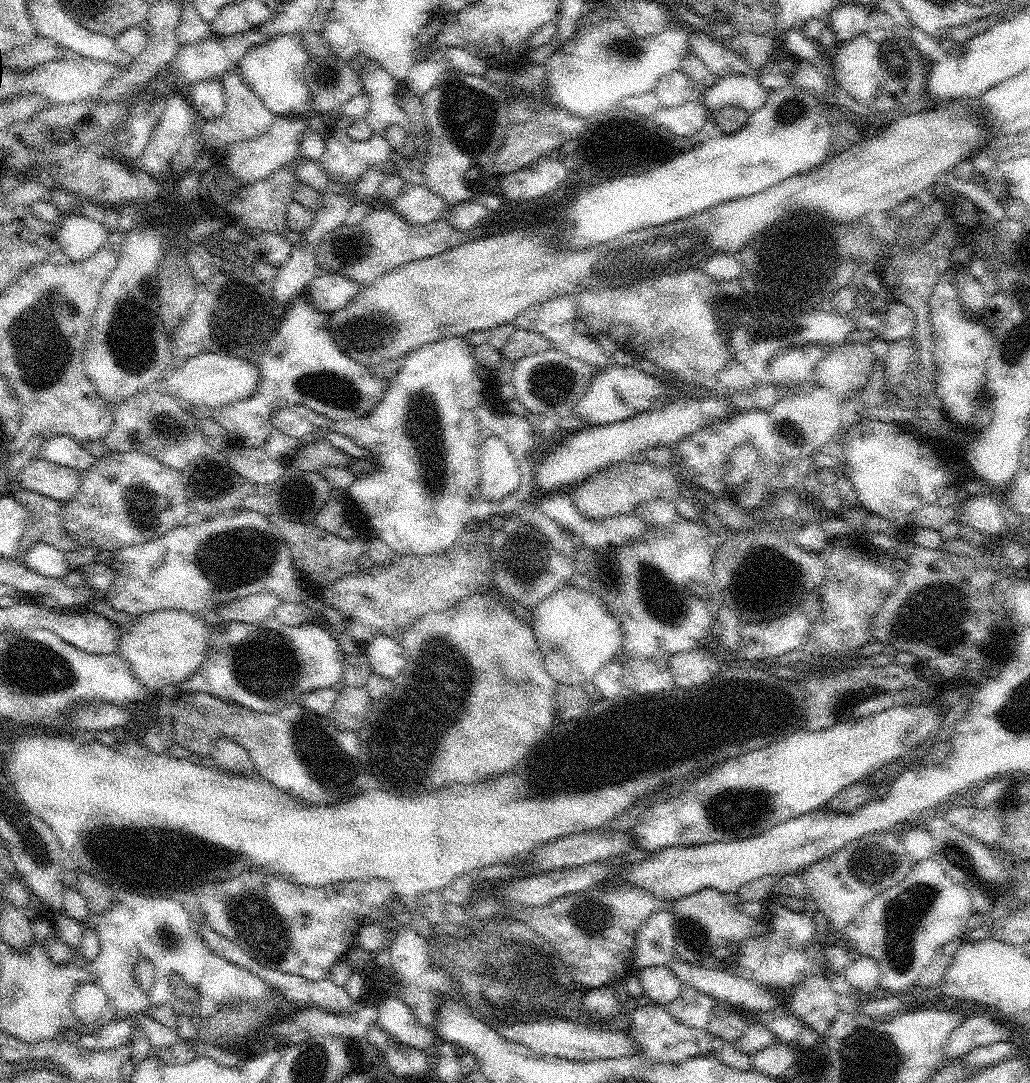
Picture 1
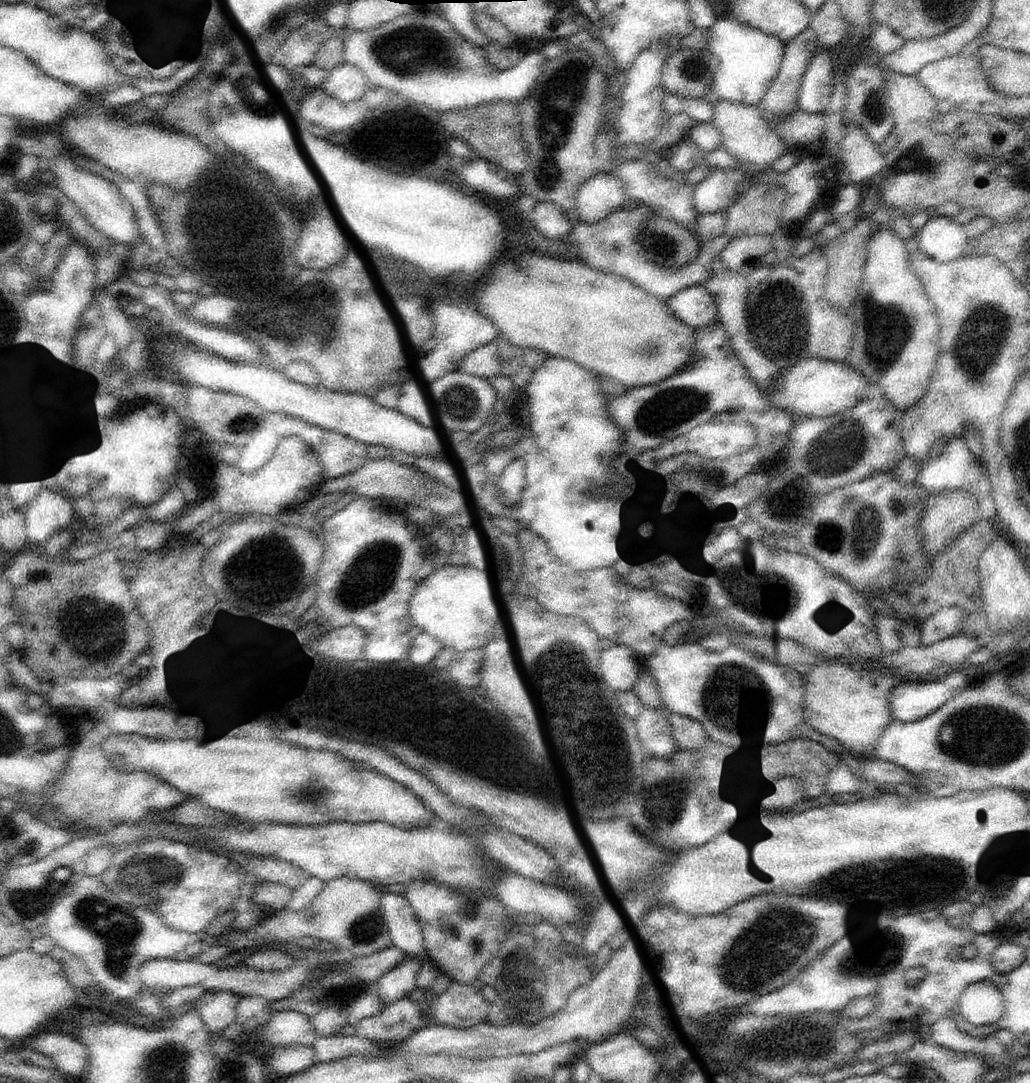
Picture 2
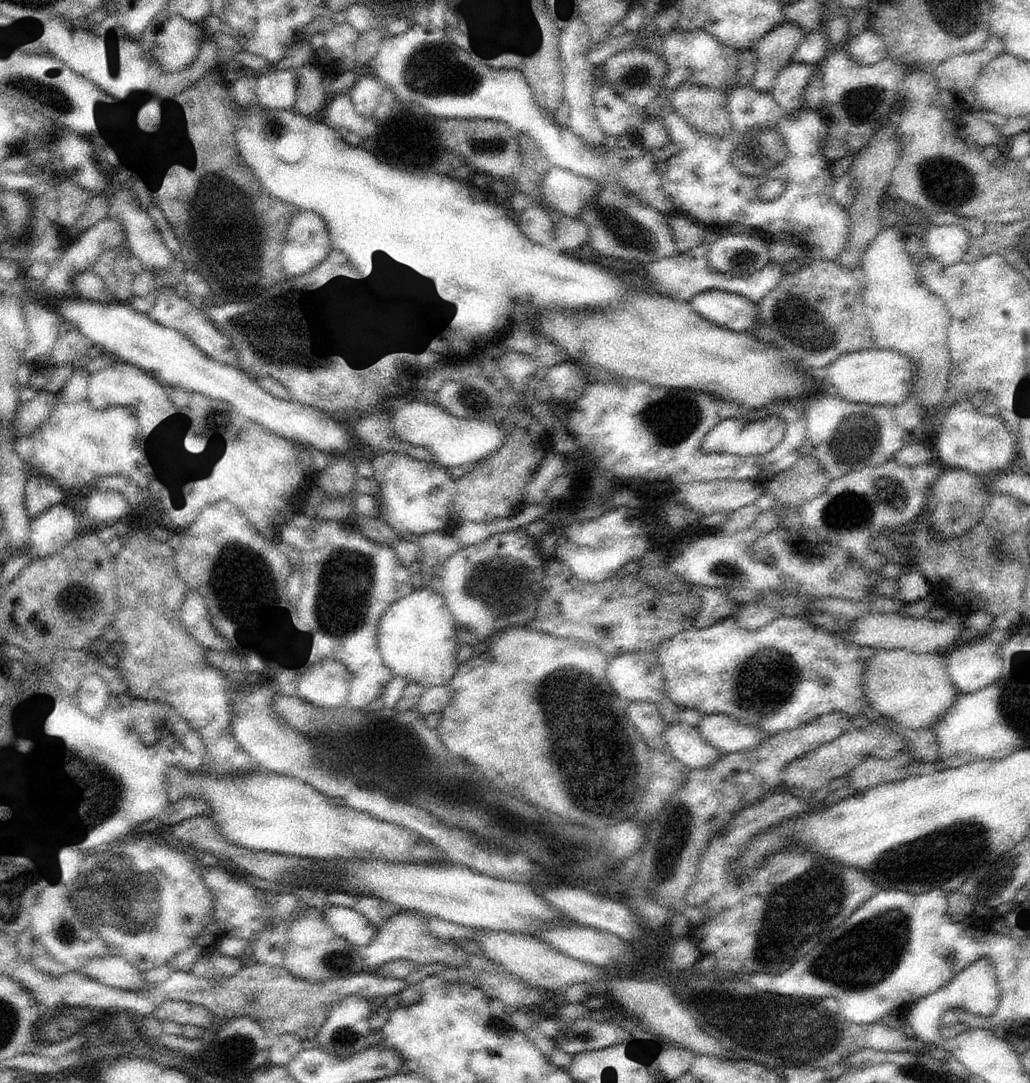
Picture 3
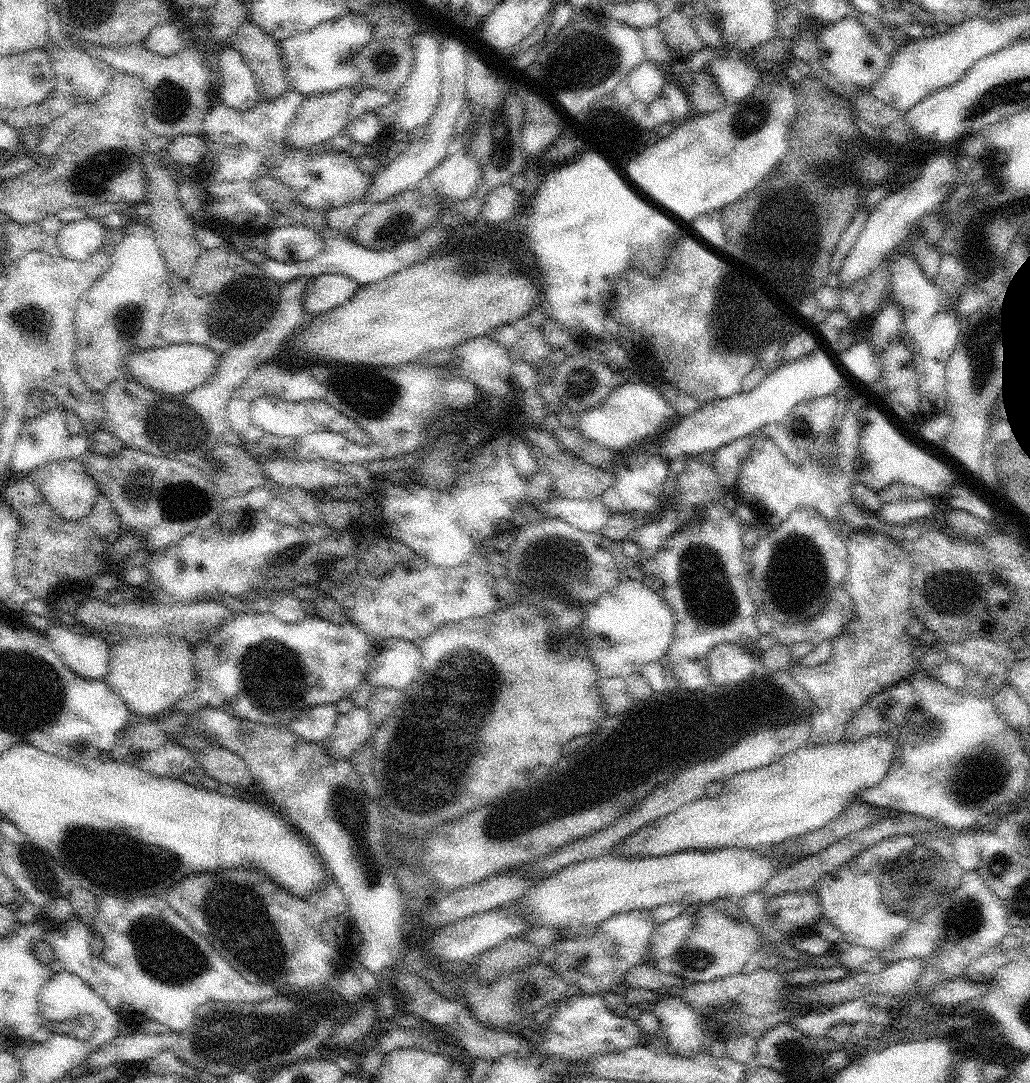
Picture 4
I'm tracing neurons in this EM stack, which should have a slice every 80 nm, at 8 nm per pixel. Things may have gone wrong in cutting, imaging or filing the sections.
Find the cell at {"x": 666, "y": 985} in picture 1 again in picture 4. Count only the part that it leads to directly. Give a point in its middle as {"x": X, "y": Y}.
{"x": 683, "y": 1036}

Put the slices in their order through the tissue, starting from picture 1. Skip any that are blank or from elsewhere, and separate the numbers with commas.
1, 2, 4, 3

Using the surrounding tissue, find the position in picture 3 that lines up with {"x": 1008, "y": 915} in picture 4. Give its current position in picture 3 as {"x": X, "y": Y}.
{"x": 30, "y": 925}

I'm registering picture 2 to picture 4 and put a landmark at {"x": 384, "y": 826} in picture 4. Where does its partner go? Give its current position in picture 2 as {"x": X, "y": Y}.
{"x": 623, "y": 830}

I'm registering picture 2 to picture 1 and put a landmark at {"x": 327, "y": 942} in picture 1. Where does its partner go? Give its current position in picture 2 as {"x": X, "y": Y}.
{"x": 682, "y": 975}

